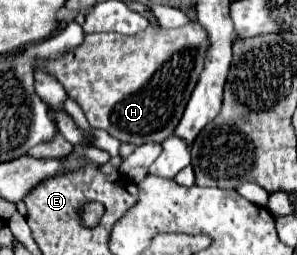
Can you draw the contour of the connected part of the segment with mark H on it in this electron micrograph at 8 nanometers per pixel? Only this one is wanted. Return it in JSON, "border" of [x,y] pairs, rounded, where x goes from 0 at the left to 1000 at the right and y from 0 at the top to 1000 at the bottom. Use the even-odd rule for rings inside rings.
{"border":[[[653,82],[599,114],[498,98],[492,122],[471,122],[458,137],[404,137],[404,129],[290,137],[283,169],[249,200],[222,208],[222,224],[128,247],[128,263],[148,263],[195,302],[229,380],[242,380],[276,420],[310,498],[350,498],[377,537],[404,545],[411,561],[451,561],[451,569],[485,569],[505,553],[545,561],[552,545],[572,537],[572,514],[586,514],[599,467],[620,443],[620,420],[687,271],[700,184],[707,184],[707,153],[687,106],[673,106]]]}

